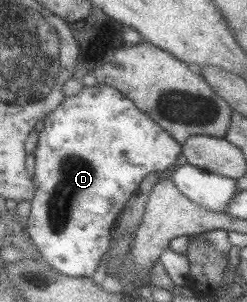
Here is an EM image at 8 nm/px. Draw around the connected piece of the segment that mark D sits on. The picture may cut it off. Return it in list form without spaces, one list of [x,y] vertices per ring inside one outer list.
[[[98,83],[94,87],[82,87],[77,95],[65,97],[64,101],[43,119],[43,127],[38,132],[37,137],[38,143],[36,150],[33,152],[35,162],[34,175],[31,178],[35,190],[31,199],[29,214],[24,219],[24,232],[40,253],[40,259],[44,260],[52,269],[68,277],[90,278],[96,271],[102,255],[109,251],[109,238],[116,225],[115,219],[120,216],[126,201],[136,193],[140,181],[146,175],[156,172],[160,173],[176,165],[177,157],[181,154],[181,145],[174,141],[172,136],[167,131],[164,131],[153,119],[150,119],[148,114],[140,111],[132,101],[120,94],[116,89]]]

